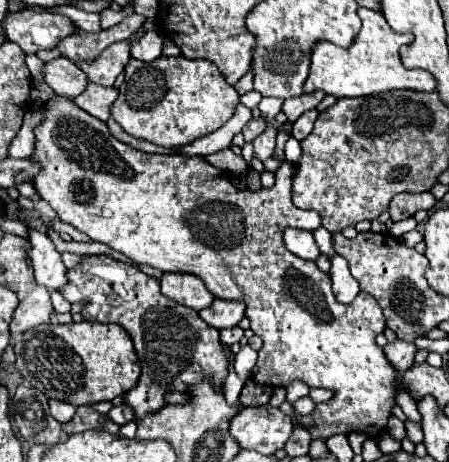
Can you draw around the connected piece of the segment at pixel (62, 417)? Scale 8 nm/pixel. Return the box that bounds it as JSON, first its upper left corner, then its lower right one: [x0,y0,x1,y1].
[49,400,77,424]

